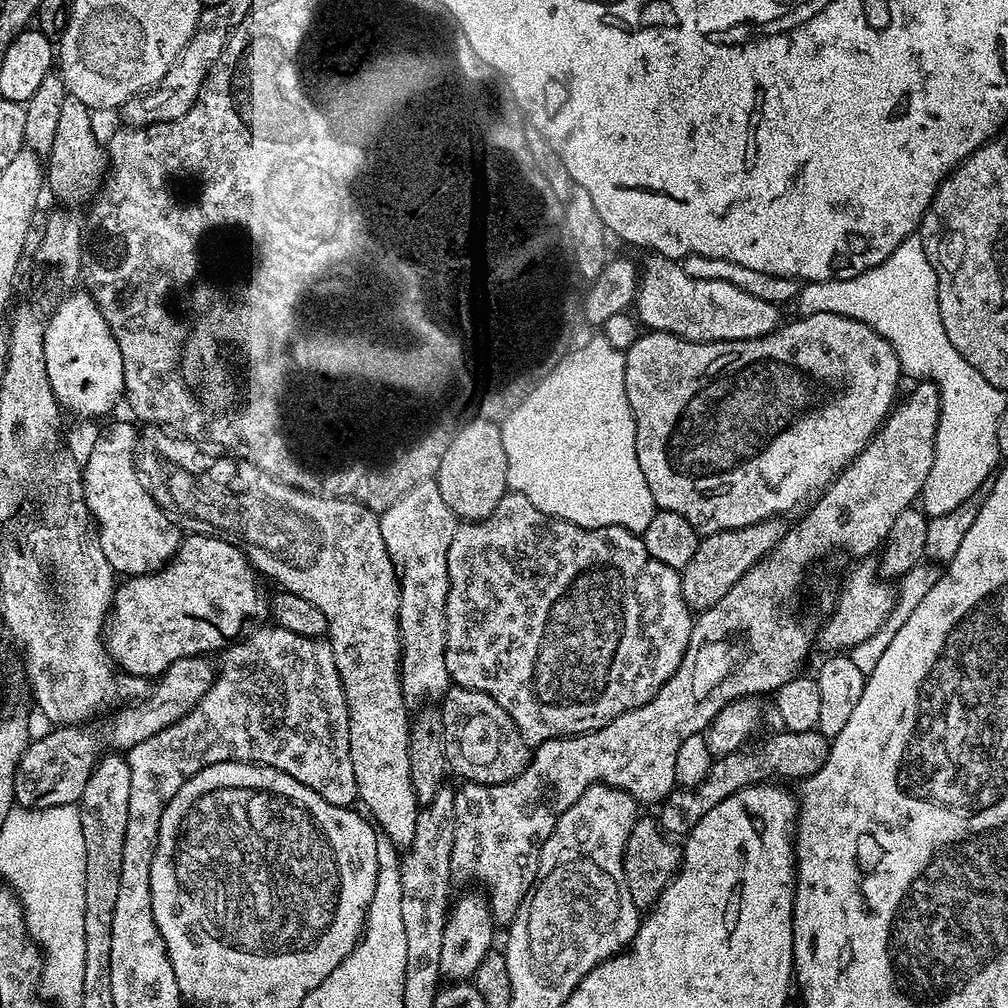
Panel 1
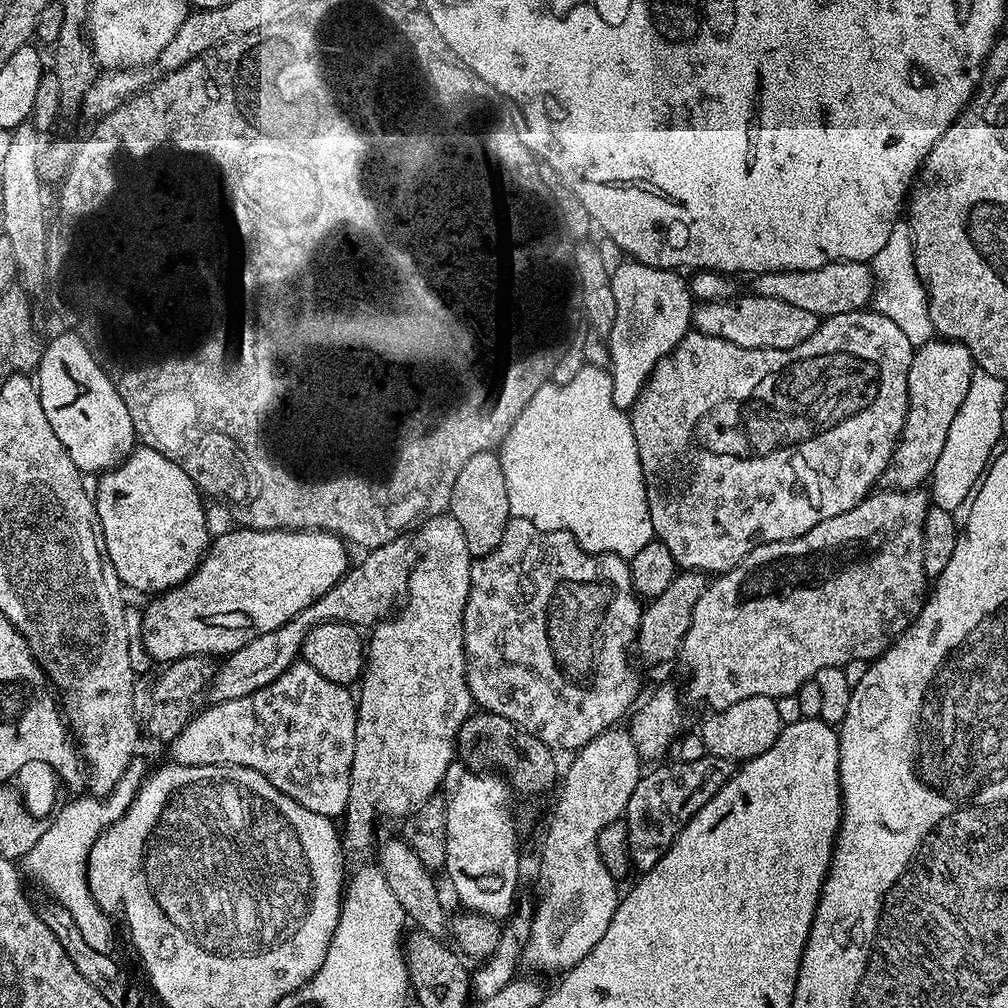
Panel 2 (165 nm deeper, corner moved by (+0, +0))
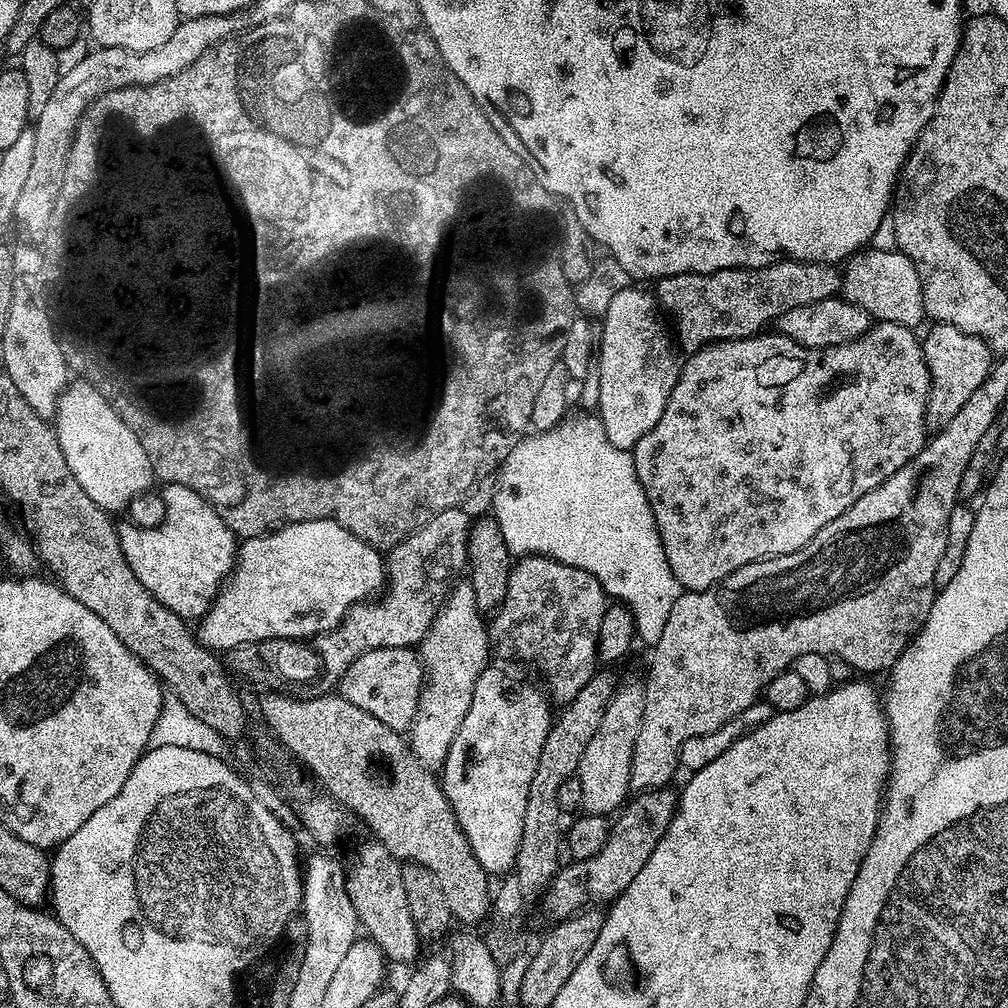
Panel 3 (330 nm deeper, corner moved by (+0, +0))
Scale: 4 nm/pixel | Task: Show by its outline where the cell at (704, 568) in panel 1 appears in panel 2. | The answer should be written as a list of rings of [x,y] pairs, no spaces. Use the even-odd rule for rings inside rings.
[[[681,571],[662,590],[662,594],[651,597],[640,614],[640,625],[636,631],[634,652],[648,664],[660,664],[663,660],[677,659],[682,642],[686,638],[686,630],[690,630],[690,614],[694,610],[694,602],[702,598],[702,594],[710,583],[709,577],[702,572]]]

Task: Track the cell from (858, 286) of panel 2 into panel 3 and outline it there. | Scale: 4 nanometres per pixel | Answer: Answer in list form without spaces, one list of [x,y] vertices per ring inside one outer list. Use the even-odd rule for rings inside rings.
[[[871,246],[848,257],[842,268],[840,292],[843,299],[854,306],[866,310],[873,321],[894,322],[898,326],[919,329],[920,323],[925,323],[922,288],[918,272],[906,254],[900,251],[883,252]]]

